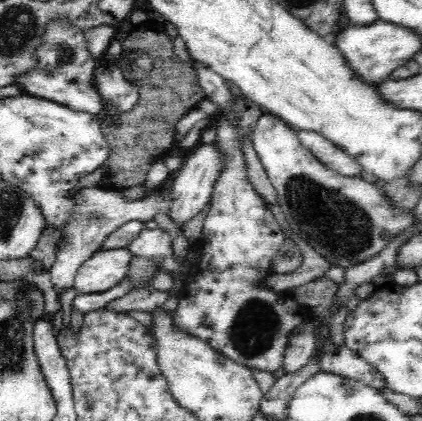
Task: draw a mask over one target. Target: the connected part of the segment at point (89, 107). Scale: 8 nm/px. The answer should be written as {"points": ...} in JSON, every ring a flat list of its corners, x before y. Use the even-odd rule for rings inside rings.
{"points":[[61,19,53,21,45,29,44,39,37,47,38,65,26,75,19,77,17,84,22,88,22,92,25,95,39,96,47,100,52,100,77,112,87,112,101,119,107,116,107,108,105,107,103,97,97,92,95,83,95,78,100,72,95,68,96,61,91,57,89,49,85,49,87,48,87,43,85,43,83,36,83,31,79,31,77,27,69,27,65,21,61,21]]}

